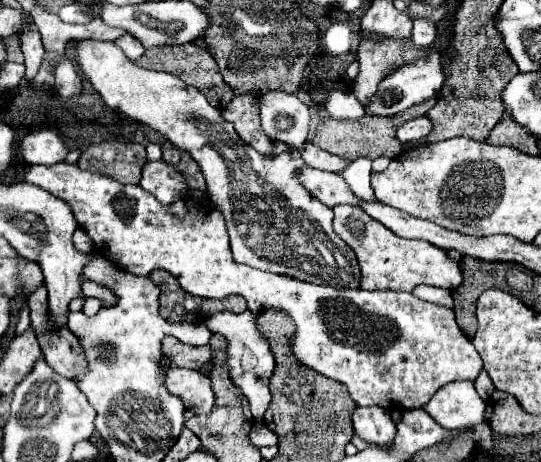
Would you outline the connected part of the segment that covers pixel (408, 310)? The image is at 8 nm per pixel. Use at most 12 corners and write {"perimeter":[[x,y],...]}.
{"perimeter":[[68,162],[26,182],[94,250],[192,296],[288,312],[358,406],[424,408],[482,370],[450,308],[236,264],[212,206]]}

